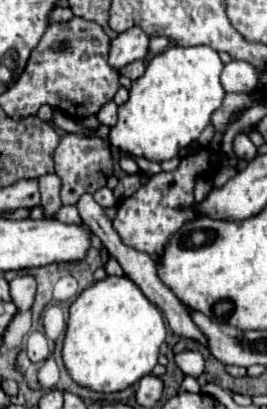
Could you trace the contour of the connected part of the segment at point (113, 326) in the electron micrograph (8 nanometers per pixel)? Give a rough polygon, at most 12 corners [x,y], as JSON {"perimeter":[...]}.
{"perimeter":[[126,275],[70,305],[64,365],[122,391],[152,373],[164,315]]}

